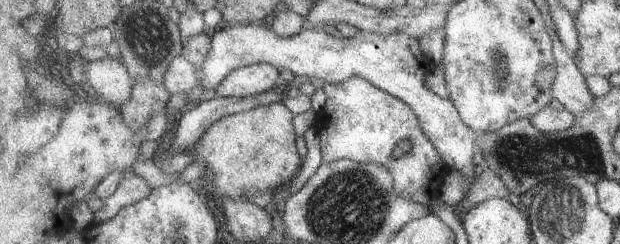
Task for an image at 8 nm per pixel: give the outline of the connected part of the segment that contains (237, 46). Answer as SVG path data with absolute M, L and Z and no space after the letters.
M270 22L222 25L212 33L213 48L199 70L183 55L171 62L164 82L170 95L189 93L195 86L202 86L204 90L218 88L233 70L259 63L290 70L297 80L311 79L320 85L339 84L347 82L351 76L363 76L385 92L410 104L419 117L423 132L438 148L446 167L455 168L467 180L469 188L475 182L477 174L471 160L478 150L479 134L465 124L459 109L447 99L447 94L437 94L427 86L427 76L437 70L438 64L421 52L419 38L401 32L379 34L360 29L353 37L337 38L315 27L307 27L297 36L283 38L275 32Z

